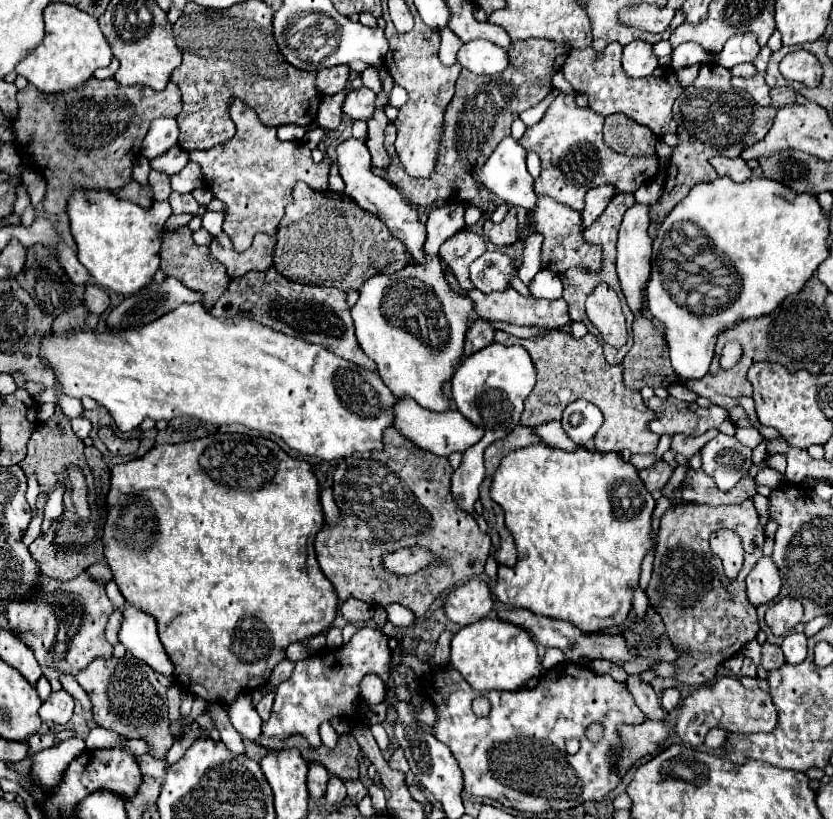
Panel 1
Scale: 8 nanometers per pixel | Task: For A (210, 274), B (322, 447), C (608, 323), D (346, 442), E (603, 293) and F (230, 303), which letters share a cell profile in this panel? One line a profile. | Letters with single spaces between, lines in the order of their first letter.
A
B D
C E
F

